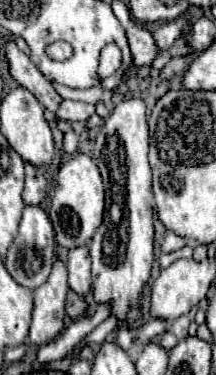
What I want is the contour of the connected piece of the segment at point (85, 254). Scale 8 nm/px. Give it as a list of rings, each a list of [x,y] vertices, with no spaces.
[[[79,246],[69,250],[67,256],[67,268],[69,268],[69,286],[85,296],[91,290],[93,278],[91,278],[91,258],[89,258],[89,248]]]

